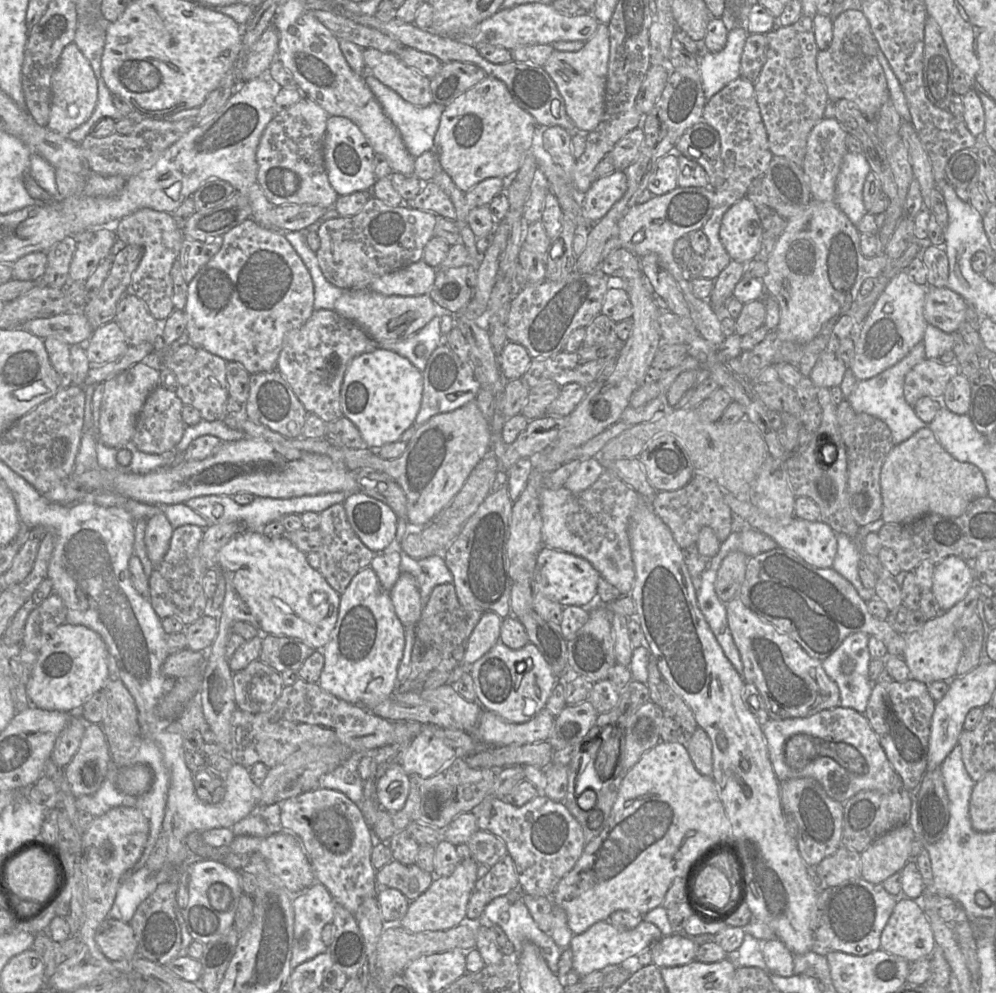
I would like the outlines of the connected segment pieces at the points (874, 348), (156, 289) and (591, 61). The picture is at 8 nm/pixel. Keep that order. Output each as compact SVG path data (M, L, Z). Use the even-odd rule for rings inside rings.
M906 271L899 272L889 281L863 321L859 338L854 342L854 358L848 368L858 380L882 373L923 340L928 325L923 315L927 287L934 286L917 284Z
M141 208L123 217L113 225L113 229L120 245L136 244L143 248L143 256L132 274L129 290L143 300L152 316L162 323L175 309L171 269L184 239L182 230L171 213L151 208Z
M599 23L597 31L581 50L575 52L554 50L543 65L555 82L565 101L566 112L580 133L588 134L593 131L603 118L609 56L608 24Z

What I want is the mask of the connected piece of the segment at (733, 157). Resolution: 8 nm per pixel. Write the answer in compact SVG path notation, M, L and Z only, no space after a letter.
M739 77L712 96L703 108L702 120L719 133L724 166L724 182L713 189L713 212L701 228L709 241L709 247L703 255L703 267L697 278L714 280L731 261L719 237L723 215L733 204L746 197L750 184L768 168L773 155L756 100L754 83L748 79Z

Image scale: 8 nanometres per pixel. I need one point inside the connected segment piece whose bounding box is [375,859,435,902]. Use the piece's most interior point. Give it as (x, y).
(396, 875)

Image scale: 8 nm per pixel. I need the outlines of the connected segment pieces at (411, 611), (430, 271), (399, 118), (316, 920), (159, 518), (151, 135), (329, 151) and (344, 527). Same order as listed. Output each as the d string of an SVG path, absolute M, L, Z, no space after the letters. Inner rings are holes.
M401 572L389 594L395 613L403 626L415 626L422 612L422 601L415 577Z
M423 259L375 279L369 289L384 295L419 296L429 293L437 269Z
M367 71L365 82L380 103L383 111L396 126L409 153L417 158L424 152L435 148L435 136L446 106L432 102L426 107L413 105L404 100L397 92L381 83Z
M314 883L300 897L293 899L294 931L290 967L325 953L328 950L321 939L322 929L332 923L335 902L329 891L320 883ZM303 935L308 939L306 946L300 944Z
M163 512L147 519L144 541L153 567L159 565L167 553L173 529Z
M196 118L181 121L142 119L128 135L112 133L106 137L86 136L80 143L90 172L101 175L119 175L128 179L151 168L162 153L197 125Z
M330 116L324 138L324 162L332 187L341 195L369 190L372 192L377 178L374 172L375 152L359 127L350 119Z
M343 503L334 504L320 513L318 530L322 535L322 544L317 551L320 557L318 570L328 584L341 595L352 578L370 565L375 553L367 548L353 531Z

